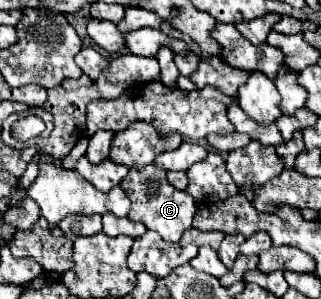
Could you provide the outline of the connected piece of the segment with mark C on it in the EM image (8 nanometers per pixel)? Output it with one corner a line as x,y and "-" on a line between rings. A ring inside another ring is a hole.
146,164
146,166
132,166
128,176
122,180
122,188
128,194
132,208
128,218
142,222
148,230
158,232
164,240
168,242
180,242
180,236
192,228
192,218
196,214
196,202
194,198
190,198
190,194
182,192
182,190
174,190
174,186
170,186
170,182
166,182
166,168
162,166
154,166
154,164
-
146,180
162,180
156,184
156,192
154,192
154,184
146,182

